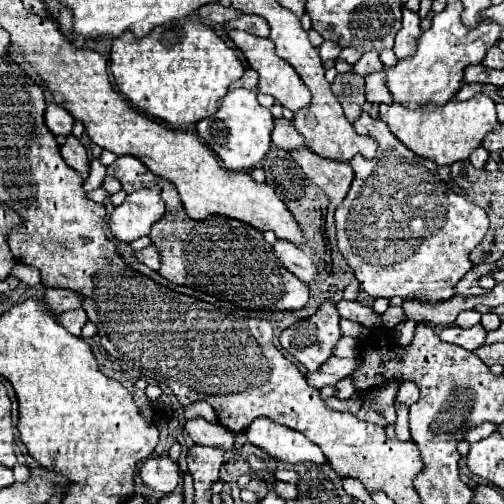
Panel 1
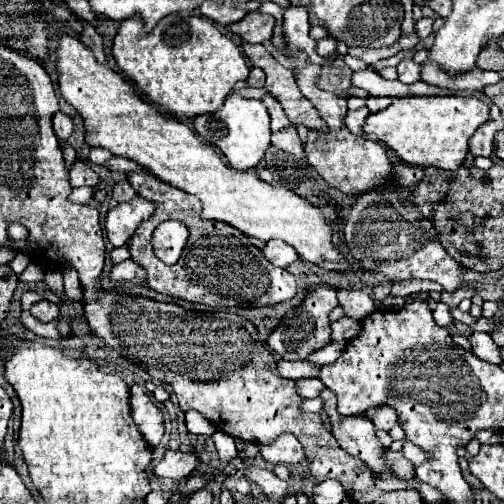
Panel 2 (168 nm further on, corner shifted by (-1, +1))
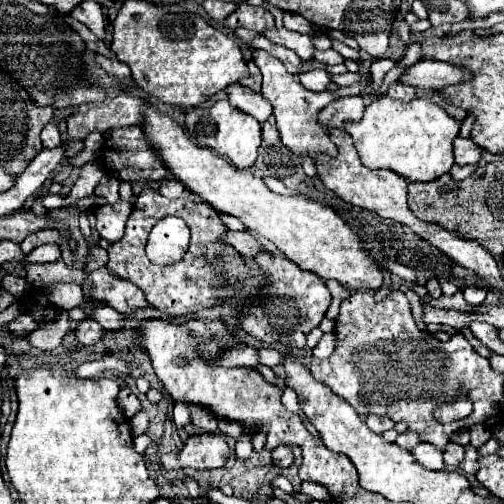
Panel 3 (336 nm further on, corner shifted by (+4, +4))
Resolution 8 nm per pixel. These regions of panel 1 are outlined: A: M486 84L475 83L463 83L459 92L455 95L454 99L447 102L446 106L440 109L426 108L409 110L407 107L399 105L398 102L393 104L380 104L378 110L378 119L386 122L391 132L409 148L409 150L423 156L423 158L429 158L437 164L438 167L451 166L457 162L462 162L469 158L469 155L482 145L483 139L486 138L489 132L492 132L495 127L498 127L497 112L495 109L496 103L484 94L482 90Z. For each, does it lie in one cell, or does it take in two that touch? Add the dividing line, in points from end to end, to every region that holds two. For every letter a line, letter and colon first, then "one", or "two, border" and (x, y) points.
A: two, border (481, 92), (478, 91), (467, 99), (454, 99)

